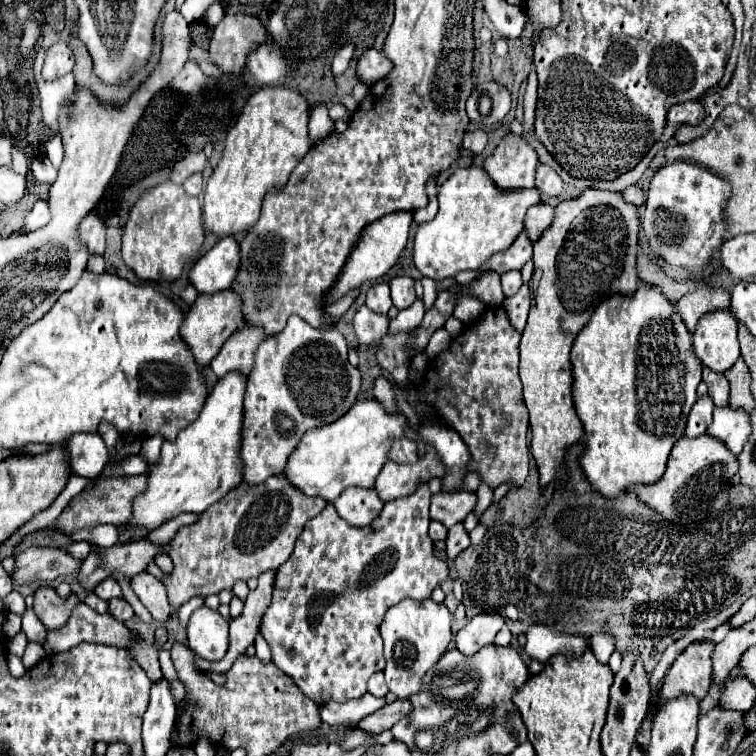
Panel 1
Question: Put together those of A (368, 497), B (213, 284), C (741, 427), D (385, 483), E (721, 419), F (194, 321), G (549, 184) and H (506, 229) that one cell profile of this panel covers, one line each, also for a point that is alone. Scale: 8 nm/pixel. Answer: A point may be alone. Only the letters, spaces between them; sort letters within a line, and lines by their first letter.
A
B
C E
D
F
G
H

